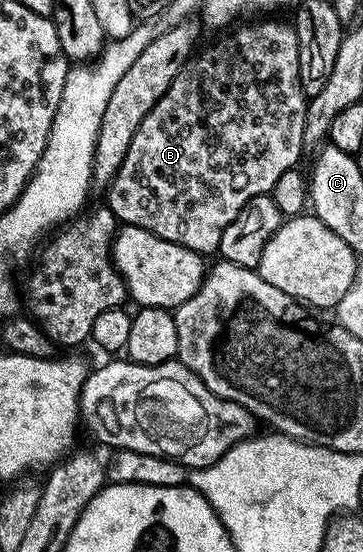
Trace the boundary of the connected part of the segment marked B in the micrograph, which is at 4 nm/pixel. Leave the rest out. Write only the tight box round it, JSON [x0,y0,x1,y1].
[108,16,308,256]

